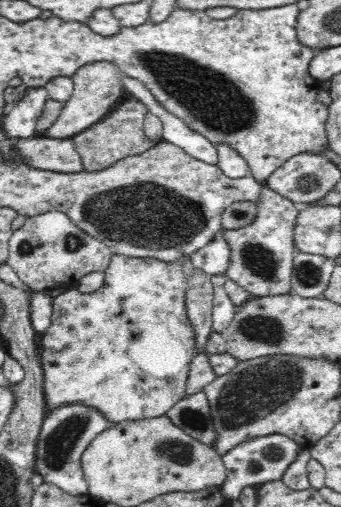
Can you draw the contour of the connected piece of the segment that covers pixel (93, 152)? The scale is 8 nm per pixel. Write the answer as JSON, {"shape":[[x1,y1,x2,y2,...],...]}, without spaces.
{"shape":[[137,99,122,100,97,124,72,137,75,149,83,163,83,170,97,172,109,168,127,156,141,155,164,142,163,138,151,140,145,134,144,118,147,113,147,107,141,101]]}

